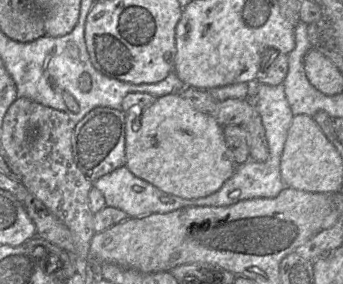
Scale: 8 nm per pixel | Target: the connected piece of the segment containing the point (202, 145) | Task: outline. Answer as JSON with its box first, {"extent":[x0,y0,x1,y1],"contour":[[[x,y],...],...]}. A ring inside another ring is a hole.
{"extent":[125,93,236,199],"contour":[[[181,93],[159,97],[147,108],[132,108],[125,117],[125,166],[134,176],[159,190],[183,199],[204,198],[217,192],[235,172],[236,165],[229,157],[224,139],[224,127],[211,115],[195,110]]]}

